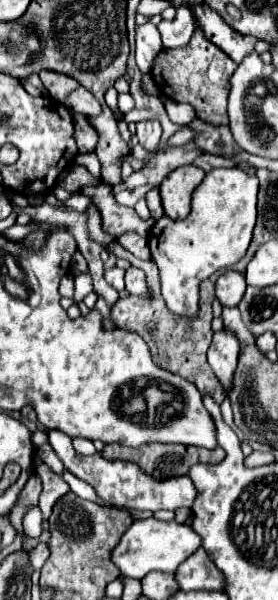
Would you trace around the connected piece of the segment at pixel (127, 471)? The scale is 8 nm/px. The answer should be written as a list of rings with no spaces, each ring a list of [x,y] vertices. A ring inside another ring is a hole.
[[[48,431],[50,445],[54,447],[58,459],[64,463],[64,469],[70,471],[72,475],[80,477],[82,481],[90,483],[96,489],[96,495],[118,509],[138,509],[138,511],[158,511],[158,509],[170,509],[176,511],[178,507],[190,507],[194,497],[196,497],[196,487],[188,475],[180,477],[166,477],[166,479],[156,479],[150,473],[146,473],[140,465],[130,463],[130,461],[116,461],[116,459],[106,459],[100,453],[82,457],[74,451],[72,439],[66,433],[60,431]]]

